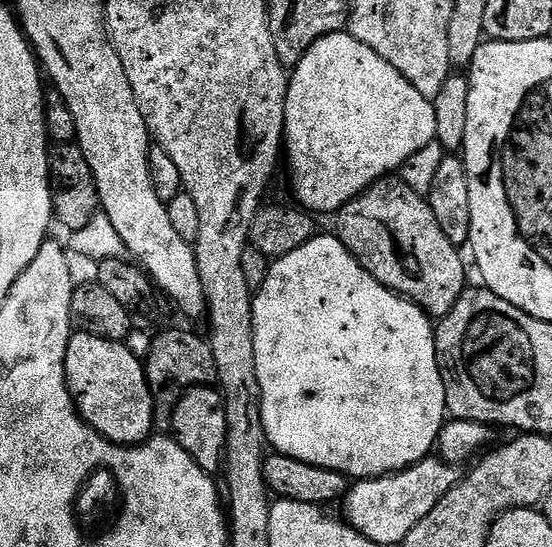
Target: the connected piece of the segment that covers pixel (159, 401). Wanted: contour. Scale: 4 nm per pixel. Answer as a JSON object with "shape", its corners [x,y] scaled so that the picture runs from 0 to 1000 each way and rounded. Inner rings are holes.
{"shape":[[[301,601],[293,611],[286,609],[277,618],[274,640],[263,649],[261,665],[279,731],[279,781],[293,795],[310,790],[315,746],[332,718],[350,704],[386,706],[395,693],[379,622],[344,601]]]}

